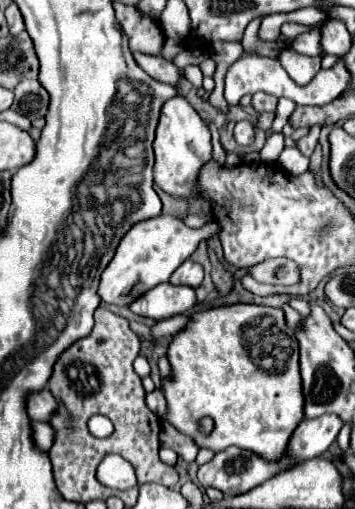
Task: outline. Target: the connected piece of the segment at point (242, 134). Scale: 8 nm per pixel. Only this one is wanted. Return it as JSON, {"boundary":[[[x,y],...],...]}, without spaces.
{"boundary":[[[247,120],[237,122],[235,140],[237,140],[239,146],[251,146],[253,140],[255,140],[255,126],[251,122],[247,122]]]}

